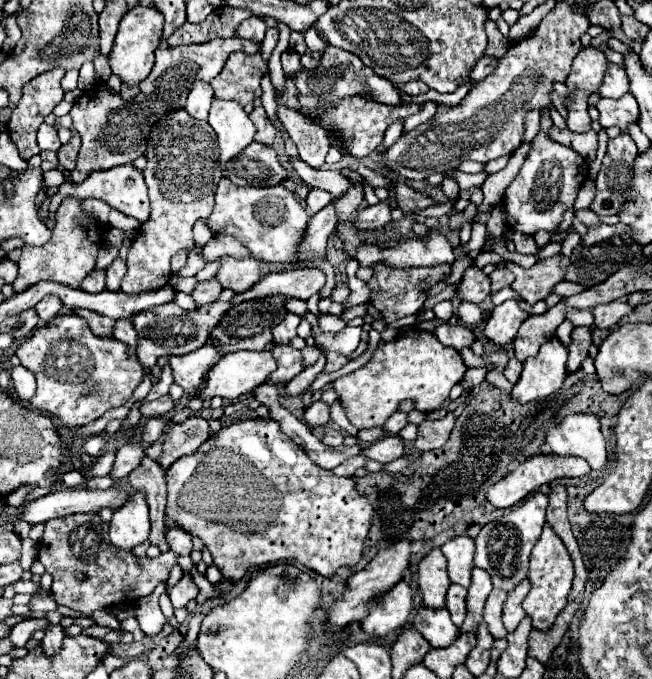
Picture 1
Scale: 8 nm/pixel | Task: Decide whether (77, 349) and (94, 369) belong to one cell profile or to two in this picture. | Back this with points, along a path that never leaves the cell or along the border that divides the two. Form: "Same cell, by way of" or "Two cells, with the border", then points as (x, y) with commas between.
Same cell, by way of (85, 356)

